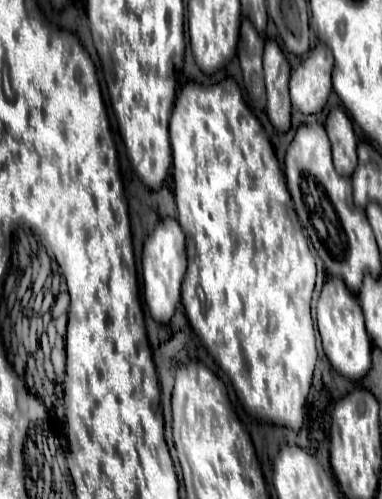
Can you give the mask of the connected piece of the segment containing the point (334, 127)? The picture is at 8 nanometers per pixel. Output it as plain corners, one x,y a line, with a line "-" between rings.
334,107
328,113
326,133
332,143
336,171
344,177
350,177
356,167
356,135
352,129
352,121
342,107

